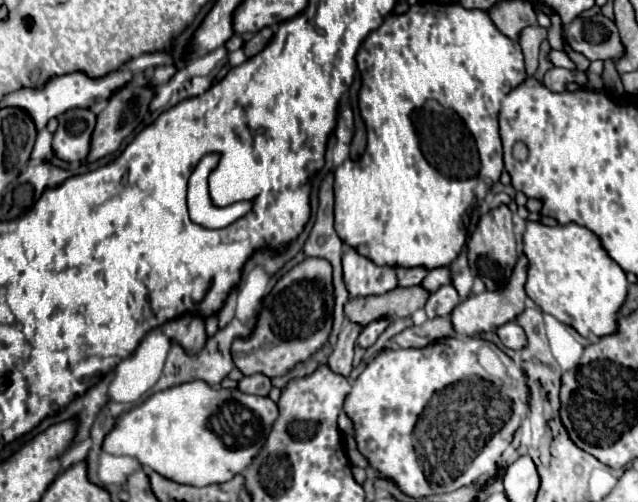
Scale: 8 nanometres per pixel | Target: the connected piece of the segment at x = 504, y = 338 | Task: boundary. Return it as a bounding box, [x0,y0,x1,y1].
[497,322,525,350]

